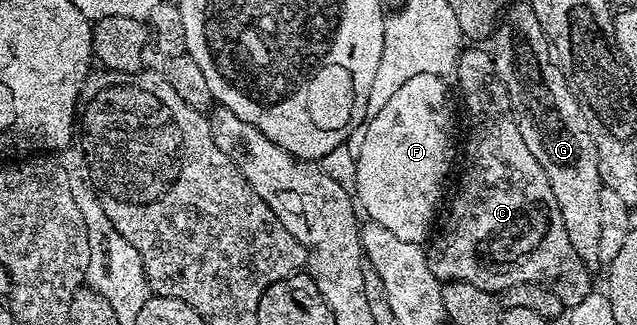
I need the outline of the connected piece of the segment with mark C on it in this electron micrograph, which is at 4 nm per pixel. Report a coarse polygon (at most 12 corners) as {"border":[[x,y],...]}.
{"border":[[461,50],[464,172],[430,273],[593,294],[491,54]]}

